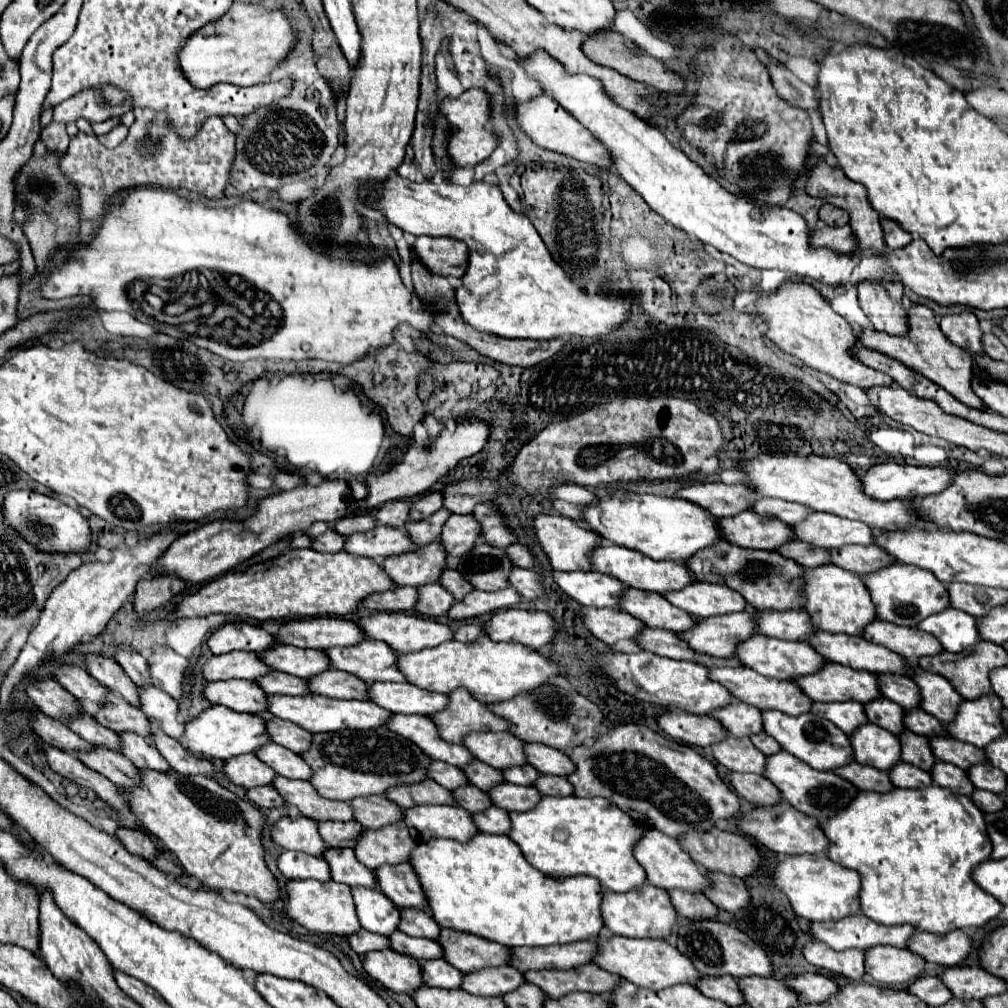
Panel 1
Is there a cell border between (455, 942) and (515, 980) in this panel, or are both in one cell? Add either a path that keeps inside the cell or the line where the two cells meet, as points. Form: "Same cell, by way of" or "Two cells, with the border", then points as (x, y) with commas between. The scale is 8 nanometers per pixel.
Two cells, with the border (464, 974), (472, 973), (473, 971), (478, 971), (479, 969), (489, 967), (502, 967), (503, 965), (510, 965)

